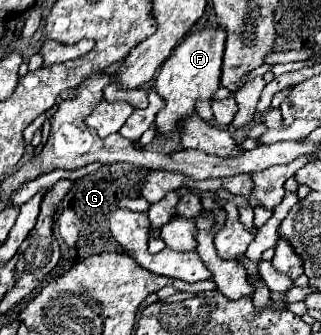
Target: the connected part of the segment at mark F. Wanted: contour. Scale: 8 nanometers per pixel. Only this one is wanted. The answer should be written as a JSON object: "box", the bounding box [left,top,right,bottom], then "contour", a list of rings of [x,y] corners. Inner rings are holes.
{"box":[155,27,225,133],"contour":[[[207,27],[183,37],[183,41],[173,49],[169,59],[161,65],[155,79],[155,91],[165,99],[165,107],[157,113],[155,125],[159,133],[169,133],[179,127],[179,121],[195,113],[195,103],[199,99],[211,99],[221,87],[221,63],[225,47],[223,27]]]}

